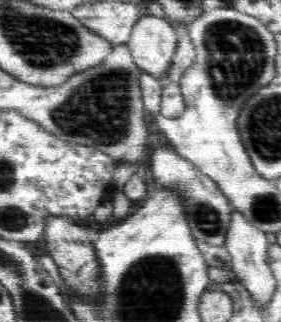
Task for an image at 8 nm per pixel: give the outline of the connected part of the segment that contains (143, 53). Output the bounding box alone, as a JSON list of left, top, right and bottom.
[126,16,181,84]

